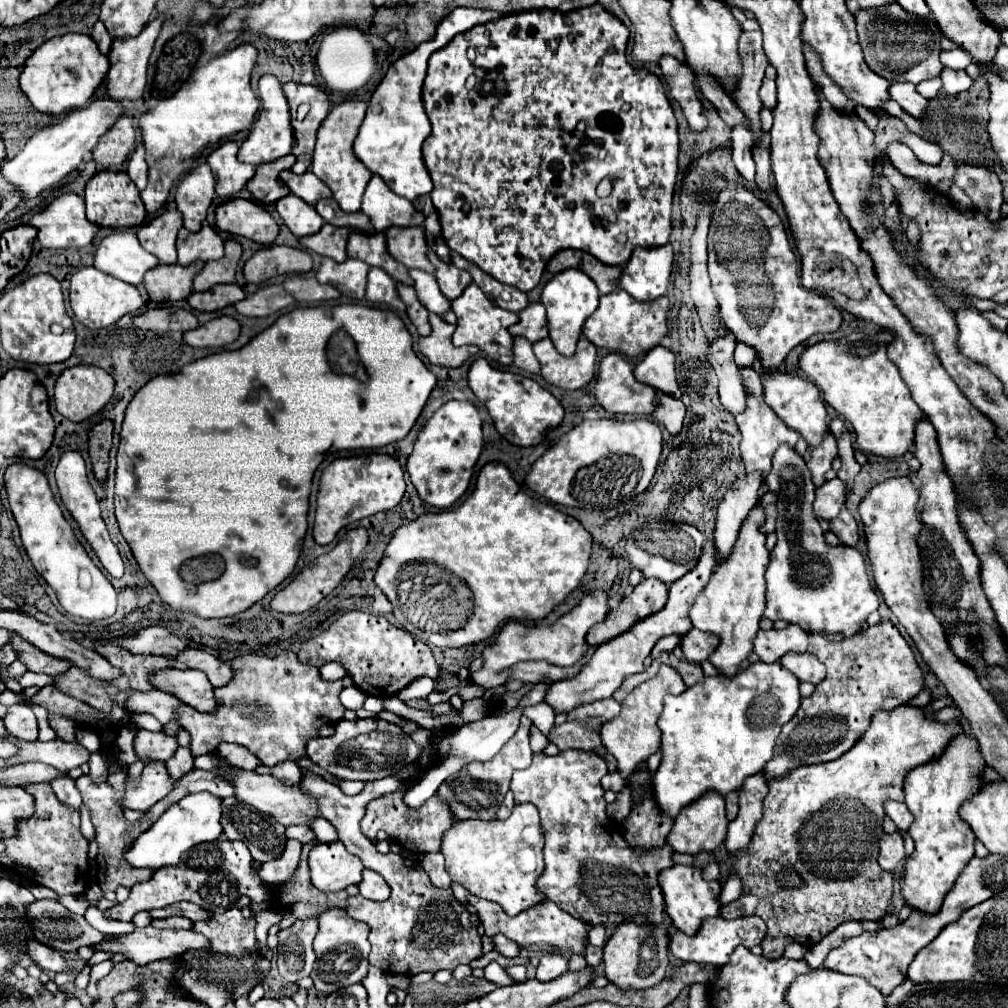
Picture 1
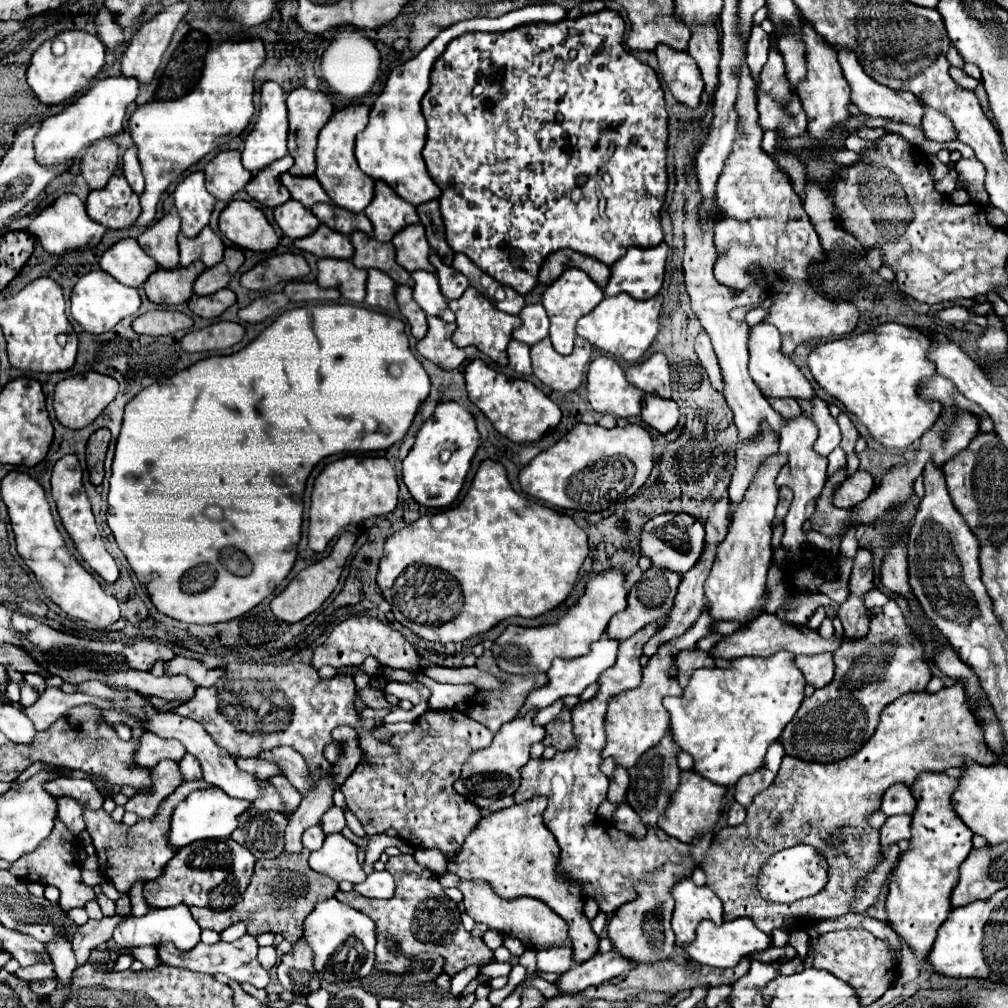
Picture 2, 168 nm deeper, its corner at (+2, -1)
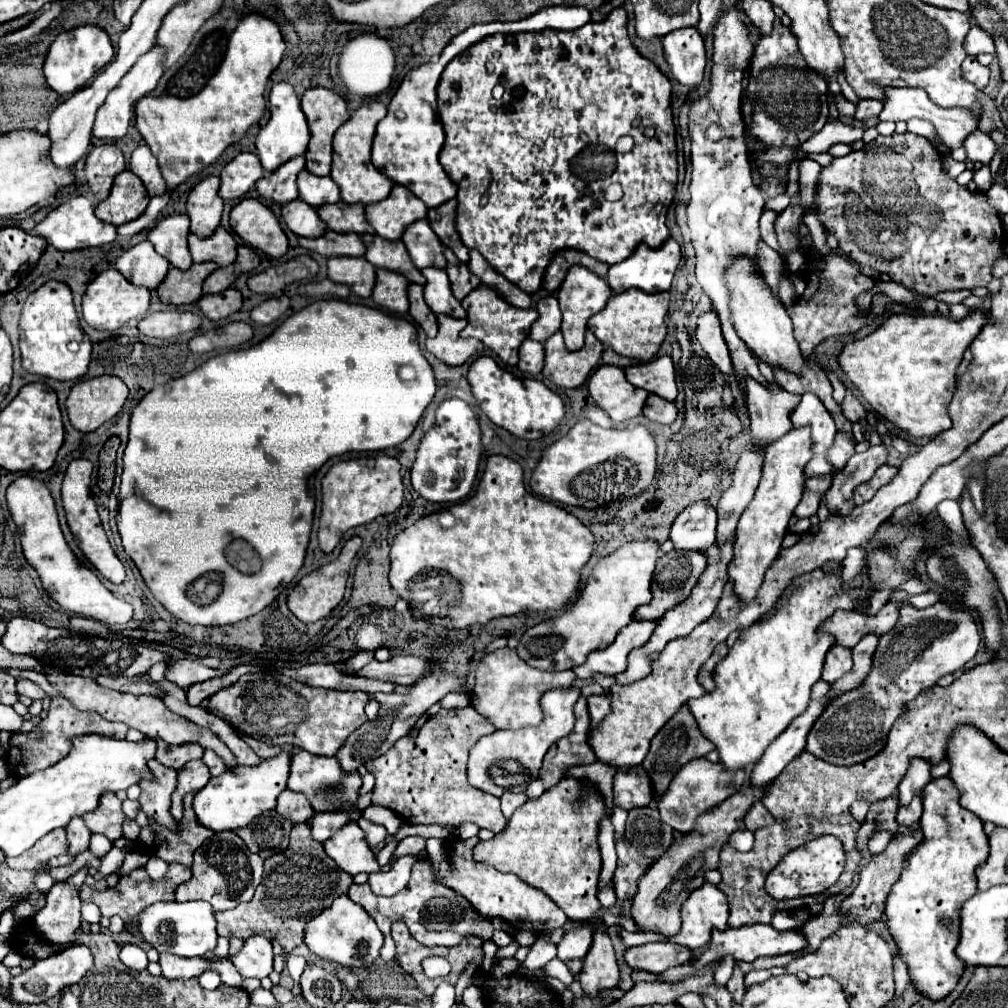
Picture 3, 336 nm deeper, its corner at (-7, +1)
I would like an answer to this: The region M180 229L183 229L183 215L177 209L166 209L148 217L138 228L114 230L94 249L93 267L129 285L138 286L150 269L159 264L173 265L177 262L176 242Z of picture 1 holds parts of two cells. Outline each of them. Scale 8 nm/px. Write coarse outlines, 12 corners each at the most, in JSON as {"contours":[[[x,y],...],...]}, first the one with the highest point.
{"contours":[[[166,209],[135,232],[141,247],[159,264],[177,262],[183,215]],[[135,228],[114,230],[94,249],[93,267],[140,285],[159,259]]]}

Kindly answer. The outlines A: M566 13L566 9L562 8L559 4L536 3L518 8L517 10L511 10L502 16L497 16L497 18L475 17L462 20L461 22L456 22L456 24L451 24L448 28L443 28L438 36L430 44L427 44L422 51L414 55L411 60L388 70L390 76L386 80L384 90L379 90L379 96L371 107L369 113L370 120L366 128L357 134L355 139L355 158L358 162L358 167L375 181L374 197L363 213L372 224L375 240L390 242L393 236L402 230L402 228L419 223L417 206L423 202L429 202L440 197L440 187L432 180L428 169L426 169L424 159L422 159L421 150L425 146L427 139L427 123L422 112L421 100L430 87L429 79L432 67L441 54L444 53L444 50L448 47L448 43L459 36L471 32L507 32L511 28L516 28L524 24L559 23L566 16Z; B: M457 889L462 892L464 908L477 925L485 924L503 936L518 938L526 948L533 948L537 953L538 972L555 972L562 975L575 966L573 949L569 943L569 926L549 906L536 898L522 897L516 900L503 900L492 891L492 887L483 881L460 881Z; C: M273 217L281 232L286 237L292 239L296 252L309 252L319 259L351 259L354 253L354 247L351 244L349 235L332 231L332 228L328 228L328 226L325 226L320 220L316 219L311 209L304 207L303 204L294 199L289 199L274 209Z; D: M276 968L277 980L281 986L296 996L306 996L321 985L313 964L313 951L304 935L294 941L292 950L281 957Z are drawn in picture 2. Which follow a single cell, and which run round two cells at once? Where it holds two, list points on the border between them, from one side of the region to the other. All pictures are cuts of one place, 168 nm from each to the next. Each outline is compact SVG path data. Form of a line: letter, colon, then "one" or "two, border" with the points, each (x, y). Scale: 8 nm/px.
A: two, border (375, 181), (379, 179), (387, 183), (400, 196), (416, 207)
B: two, border (568, 943), (544, 946), (536, 950)
C: two, border (321, 223), (309, 235), (297, 237), (293, 241)
D: one

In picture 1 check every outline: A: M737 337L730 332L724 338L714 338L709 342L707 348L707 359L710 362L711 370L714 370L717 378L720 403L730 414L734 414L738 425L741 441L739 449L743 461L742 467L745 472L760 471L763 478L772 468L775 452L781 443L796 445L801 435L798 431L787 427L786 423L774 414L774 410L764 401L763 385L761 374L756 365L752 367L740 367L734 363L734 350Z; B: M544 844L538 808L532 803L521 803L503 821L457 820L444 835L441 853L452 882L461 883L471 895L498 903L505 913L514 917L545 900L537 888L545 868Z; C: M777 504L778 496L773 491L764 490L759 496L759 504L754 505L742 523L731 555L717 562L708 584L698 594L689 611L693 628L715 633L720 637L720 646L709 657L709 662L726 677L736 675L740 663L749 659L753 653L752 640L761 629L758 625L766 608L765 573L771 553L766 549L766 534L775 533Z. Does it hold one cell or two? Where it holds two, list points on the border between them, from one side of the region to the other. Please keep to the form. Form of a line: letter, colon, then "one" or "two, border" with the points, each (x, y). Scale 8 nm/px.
A: two, border (739, 368), (737, 370), (738, 375), (745, 391), (745, 406), (735, 416)
B: one
C: two, border (760, 503), (765, 513), (765, 520), (760, 529), (765, 534)

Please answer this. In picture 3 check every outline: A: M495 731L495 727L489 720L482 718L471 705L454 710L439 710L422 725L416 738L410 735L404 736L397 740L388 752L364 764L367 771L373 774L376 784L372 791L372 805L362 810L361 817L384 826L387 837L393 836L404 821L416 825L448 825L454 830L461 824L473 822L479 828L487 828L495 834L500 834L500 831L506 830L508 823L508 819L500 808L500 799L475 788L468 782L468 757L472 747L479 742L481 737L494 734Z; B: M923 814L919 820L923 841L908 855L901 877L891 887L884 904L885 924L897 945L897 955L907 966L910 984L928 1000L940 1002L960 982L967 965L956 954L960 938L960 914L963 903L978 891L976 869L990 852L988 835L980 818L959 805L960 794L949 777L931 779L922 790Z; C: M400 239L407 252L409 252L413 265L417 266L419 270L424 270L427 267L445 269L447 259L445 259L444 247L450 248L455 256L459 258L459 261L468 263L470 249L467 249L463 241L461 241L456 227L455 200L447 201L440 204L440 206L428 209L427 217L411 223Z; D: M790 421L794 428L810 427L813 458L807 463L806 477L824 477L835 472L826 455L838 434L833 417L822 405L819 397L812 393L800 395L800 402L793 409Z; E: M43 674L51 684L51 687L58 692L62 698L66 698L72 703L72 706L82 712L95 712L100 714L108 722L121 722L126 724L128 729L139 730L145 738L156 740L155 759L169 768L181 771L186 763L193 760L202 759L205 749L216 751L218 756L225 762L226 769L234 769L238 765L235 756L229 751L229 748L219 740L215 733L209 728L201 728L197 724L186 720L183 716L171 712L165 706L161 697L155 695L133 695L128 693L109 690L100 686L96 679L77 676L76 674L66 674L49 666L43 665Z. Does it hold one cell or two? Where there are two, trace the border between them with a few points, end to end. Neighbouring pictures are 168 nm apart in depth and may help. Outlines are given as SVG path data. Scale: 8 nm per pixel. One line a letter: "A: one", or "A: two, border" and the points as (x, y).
A: two, border (372, 804), (388, 807), (403, 821)
B: one
C: two, border (427, 217), (430, 228), (440, 239), (443, 247)
D: one
E: two, border (156, 741), (160, 738), (172, 745), (196, 742), (204, 749)

